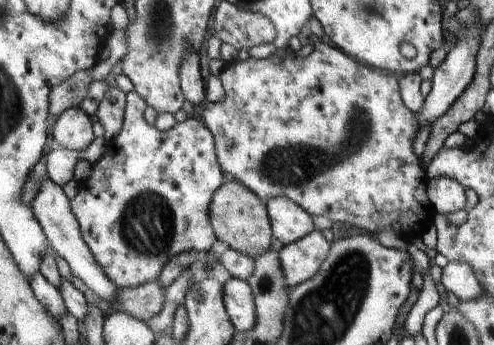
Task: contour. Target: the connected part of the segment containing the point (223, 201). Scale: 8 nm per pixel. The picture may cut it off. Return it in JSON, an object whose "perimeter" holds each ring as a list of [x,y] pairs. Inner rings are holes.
{"perimeter":[[[238,180],[224,183],[219,187],[211,202],[210,218],[216,239],[224,241],[233,250],[253,258],[268,252],[268,247],[272,243],[272,226],[271,221],[268,221],[266,204]]]}

